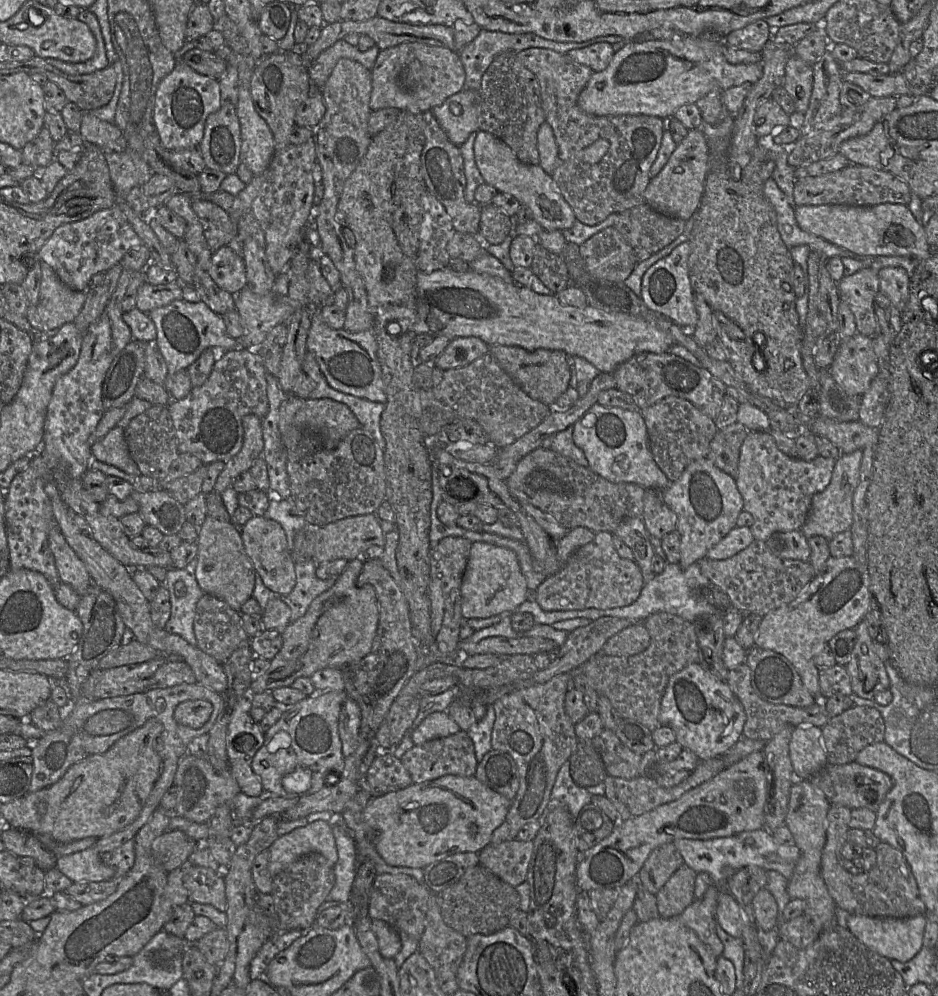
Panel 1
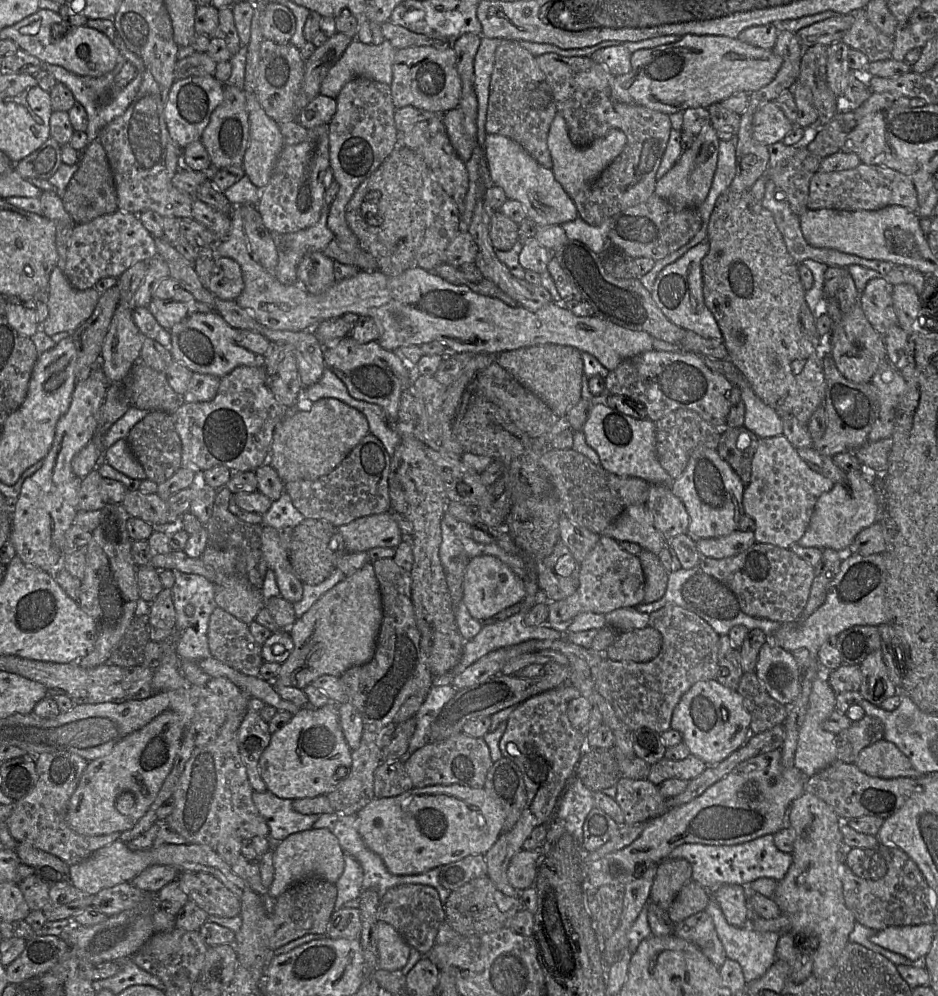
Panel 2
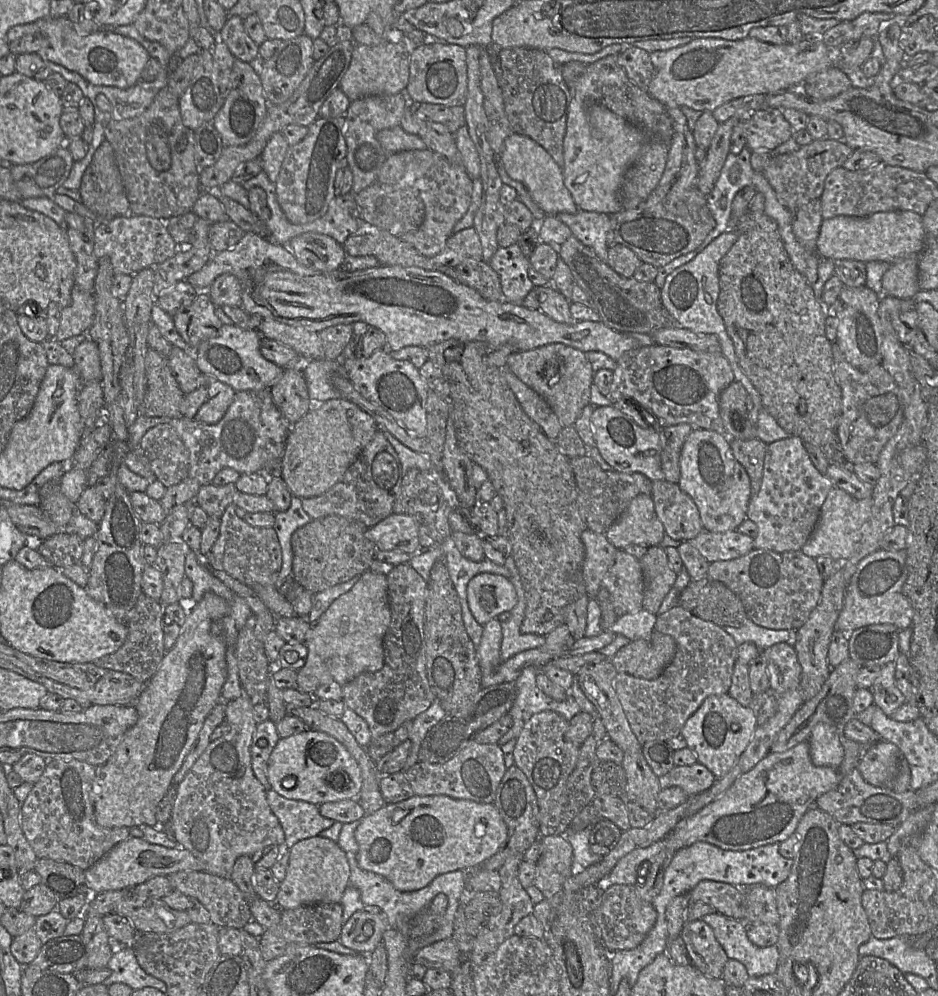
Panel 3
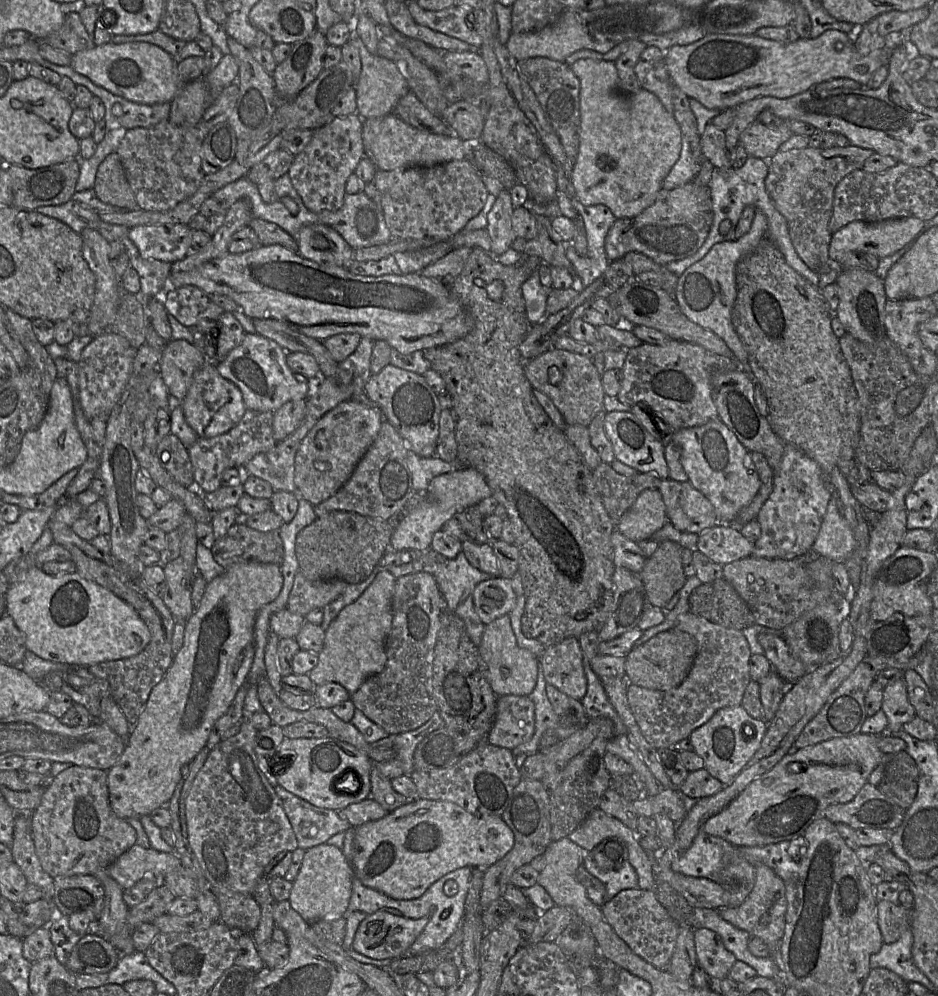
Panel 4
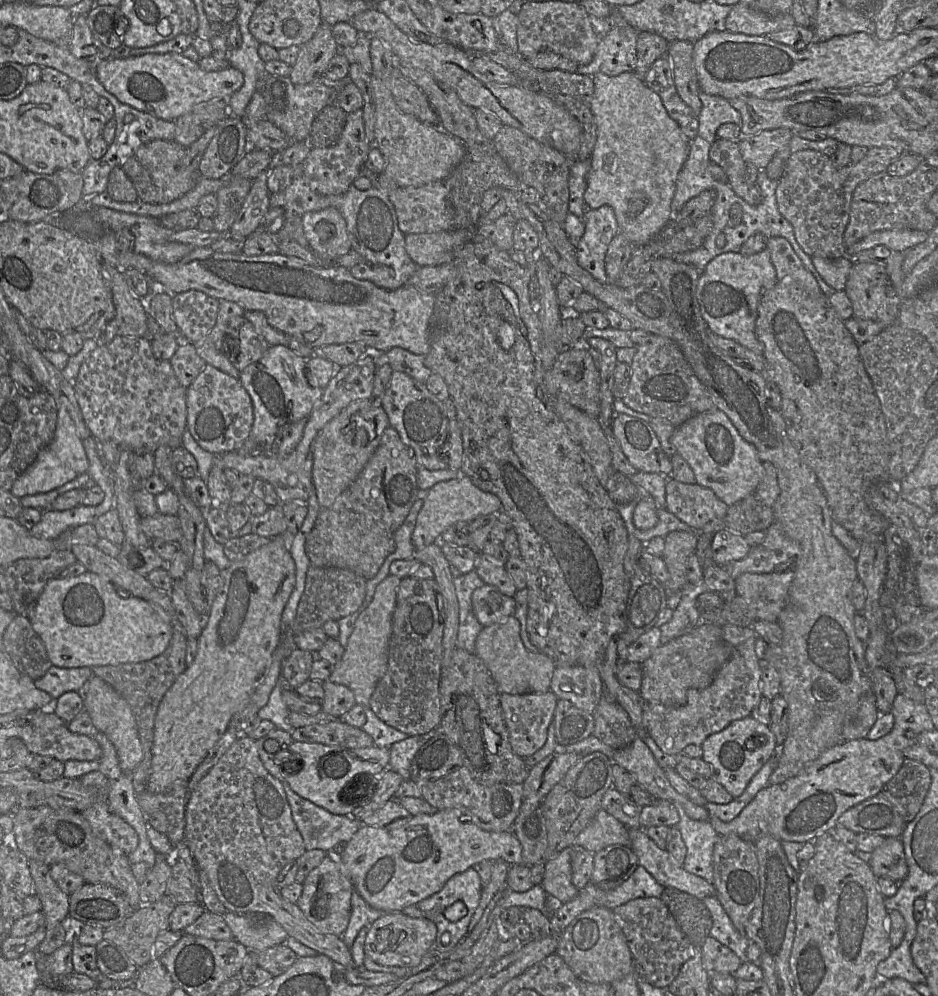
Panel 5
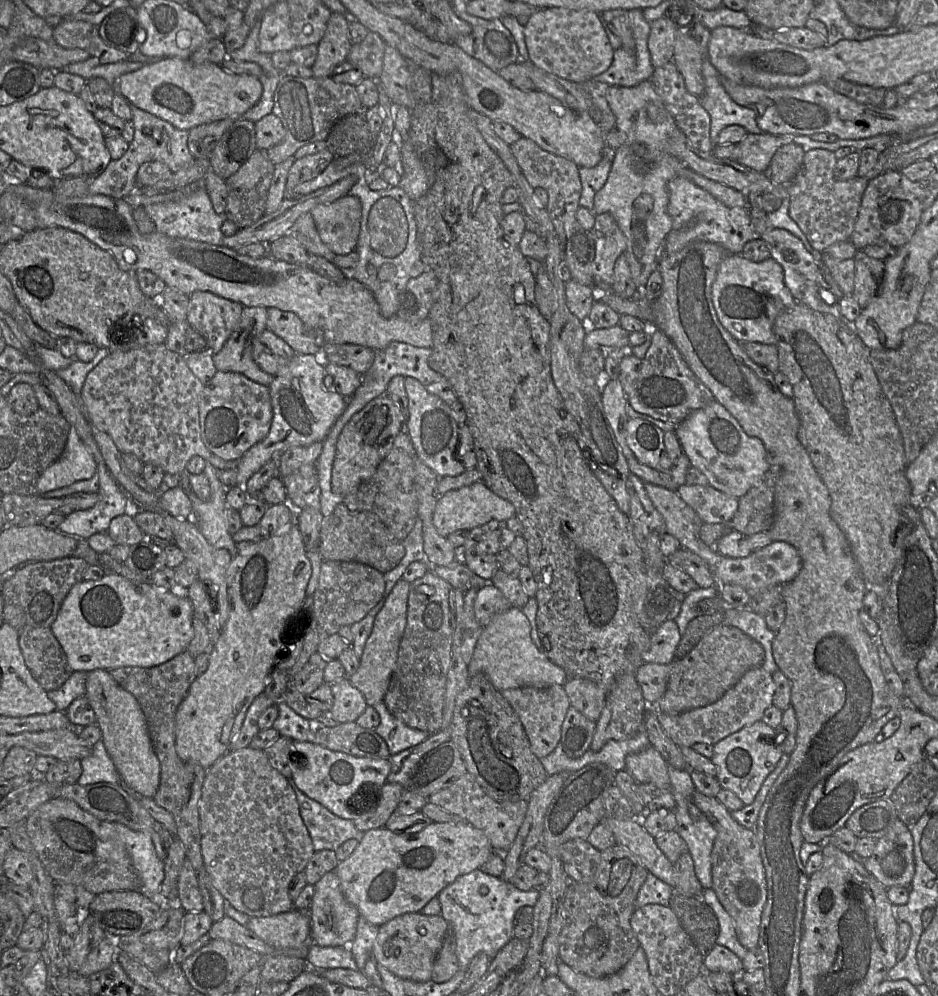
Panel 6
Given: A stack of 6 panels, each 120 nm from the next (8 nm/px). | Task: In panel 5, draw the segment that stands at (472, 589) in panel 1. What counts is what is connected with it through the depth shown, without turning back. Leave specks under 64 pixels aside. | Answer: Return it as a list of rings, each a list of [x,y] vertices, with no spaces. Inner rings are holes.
[[[484,584],[472,594],[473,611],[483,627],[503,622],[515,612],[515,600],[493,585]]]

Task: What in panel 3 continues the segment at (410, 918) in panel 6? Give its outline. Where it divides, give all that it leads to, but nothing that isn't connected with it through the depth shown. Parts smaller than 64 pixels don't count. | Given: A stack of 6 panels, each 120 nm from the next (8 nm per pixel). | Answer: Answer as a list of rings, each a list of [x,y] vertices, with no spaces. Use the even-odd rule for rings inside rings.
[[[357,911],[343,925],[338,941],[357,953],[370,955],[382,942],[382,935],[388,928],[382,912]]]

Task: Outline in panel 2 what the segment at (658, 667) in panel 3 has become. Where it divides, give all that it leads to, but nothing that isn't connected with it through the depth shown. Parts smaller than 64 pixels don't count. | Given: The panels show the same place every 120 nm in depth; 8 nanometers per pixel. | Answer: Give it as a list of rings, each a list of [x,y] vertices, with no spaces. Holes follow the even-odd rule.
[[[647,626],[620,633],[619,637],[607,648],[604,656],[613,661],[643,663],[654,659],[659,654],[661,646],[661,634]]]

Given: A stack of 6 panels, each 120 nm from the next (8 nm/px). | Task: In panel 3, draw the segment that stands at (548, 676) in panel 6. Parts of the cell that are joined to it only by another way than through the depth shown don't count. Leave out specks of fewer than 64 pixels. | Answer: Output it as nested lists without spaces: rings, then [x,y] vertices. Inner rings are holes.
[[[497,618],[484,625],[483,635],[477,648],[478,659],[483,675],[489,675],[500,663],[502,622]]]

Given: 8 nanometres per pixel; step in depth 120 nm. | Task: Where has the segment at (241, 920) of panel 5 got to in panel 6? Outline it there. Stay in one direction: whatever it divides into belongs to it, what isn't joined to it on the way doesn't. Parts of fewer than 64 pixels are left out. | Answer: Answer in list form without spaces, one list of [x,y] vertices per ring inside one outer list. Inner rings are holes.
[[[293,910],[267,917],[251,917],[247,928],[276,949],[300,947],[311,941],[308,911]]]

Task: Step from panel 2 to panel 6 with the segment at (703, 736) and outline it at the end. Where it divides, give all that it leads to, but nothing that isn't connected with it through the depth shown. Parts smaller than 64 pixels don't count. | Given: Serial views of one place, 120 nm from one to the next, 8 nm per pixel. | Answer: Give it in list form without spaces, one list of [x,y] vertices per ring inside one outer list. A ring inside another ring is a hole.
[[[758,721],[714,744],[711,760],[716,765],[716,778],[721,787],[736,794],[745,805],[752,804],[763,782],[784,754],[777,744],[780,737],[776,729]]]

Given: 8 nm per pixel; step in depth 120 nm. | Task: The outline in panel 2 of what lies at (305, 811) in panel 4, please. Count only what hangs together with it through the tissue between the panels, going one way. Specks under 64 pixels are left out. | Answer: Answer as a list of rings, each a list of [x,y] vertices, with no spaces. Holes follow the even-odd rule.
[[[269,791],[253,792],[252,799],[269,829],[272,849],[289,835],[313,828],[319,815],[301,814],[293,809],[291,799],[282,799]]]

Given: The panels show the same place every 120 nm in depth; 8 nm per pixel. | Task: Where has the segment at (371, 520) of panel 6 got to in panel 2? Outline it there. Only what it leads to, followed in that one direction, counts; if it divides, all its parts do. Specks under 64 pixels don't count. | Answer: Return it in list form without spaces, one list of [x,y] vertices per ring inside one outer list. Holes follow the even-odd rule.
[[[305,519],[292,532],[288,557],[294,574],[303,584],[315,586],[323,582],[337,569],[339,559],[345,554],[338,527],[326,520]]]

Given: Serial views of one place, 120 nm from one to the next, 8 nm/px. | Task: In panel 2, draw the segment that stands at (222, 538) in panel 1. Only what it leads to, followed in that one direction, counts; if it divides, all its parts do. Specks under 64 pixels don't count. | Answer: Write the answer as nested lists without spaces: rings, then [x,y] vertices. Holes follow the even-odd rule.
[[[208,545],[200,559],[219,573],[214,583],[218,607],[246,624],[254,622],[258,612],[265,607],[264,599],[261,590],[237,573],[237,550],[220,550]]]

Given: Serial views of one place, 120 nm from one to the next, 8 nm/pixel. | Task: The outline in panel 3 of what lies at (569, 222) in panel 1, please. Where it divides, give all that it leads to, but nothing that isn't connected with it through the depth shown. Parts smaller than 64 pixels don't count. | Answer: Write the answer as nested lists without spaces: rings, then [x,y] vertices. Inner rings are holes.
[[[515,133],[510,135],[504,142],[504,148],[498,160],[511,179],[522,183],[526,187],[534,202],[546,215],[574,214],[579,211],[564,184],[562,169],[551,155],[532,139]]]

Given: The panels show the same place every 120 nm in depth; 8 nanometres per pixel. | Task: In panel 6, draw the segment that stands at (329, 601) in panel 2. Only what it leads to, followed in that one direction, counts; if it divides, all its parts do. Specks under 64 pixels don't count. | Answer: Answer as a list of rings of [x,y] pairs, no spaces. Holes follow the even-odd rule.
[[[402,579],[395,584],[375,617],[372,632],[360,657],[359,668],[351,676],[345,677],[363,694],[368,706],[374,707],[379,701],[383,701],[396,666],[400,642],[407,623],[409,589],[410,584]]]

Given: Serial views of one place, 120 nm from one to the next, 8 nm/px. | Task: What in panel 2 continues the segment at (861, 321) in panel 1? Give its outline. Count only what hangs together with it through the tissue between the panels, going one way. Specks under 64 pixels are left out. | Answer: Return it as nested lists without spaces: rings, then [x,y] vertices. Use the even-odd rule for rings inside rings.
[[[882,277],[873,278],[868,281],[858,298],[858,304],[867,320],[882,336],[890,327],[898,325],[892,301],[892,287]]]

